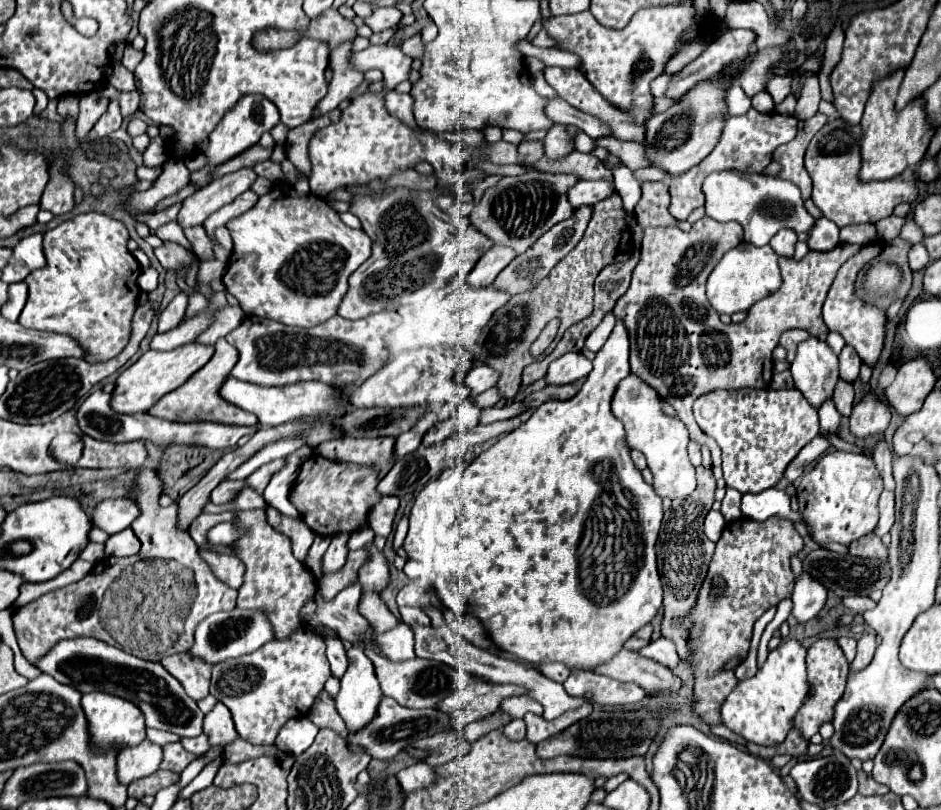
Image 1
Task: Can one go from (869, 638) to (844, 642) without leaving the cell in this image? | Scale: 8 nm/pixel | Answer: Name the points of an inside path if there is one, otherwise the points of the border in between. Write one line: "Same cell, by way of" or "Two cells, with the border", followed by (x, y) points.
Two cells, with the border (850, 664), (855, 660), (856, 657), (857, 637)

